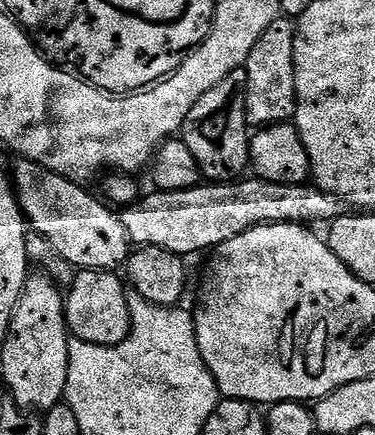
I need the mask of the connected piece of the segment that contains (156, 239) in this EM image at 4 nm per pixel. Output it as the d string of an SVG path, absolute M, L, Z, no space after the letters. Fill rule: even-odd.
M257 178L246 179L237 182L203 182L188 190L154 190L151 196L143 195L120 212L131 245L159 248L190 258L193 252L209 253L261 224L318 226L314 224L325 225L347 215L346 201L309 183L277 184Z

